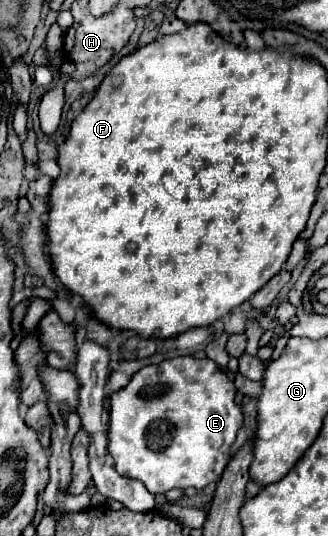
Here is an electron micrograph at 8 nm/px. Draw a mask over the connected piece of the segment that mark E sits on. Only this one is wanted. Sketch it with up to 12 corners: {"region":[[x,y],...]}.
{"region":[[208,358],[110,396],[108,452],[152,494],[218,482],[244,422]]}

